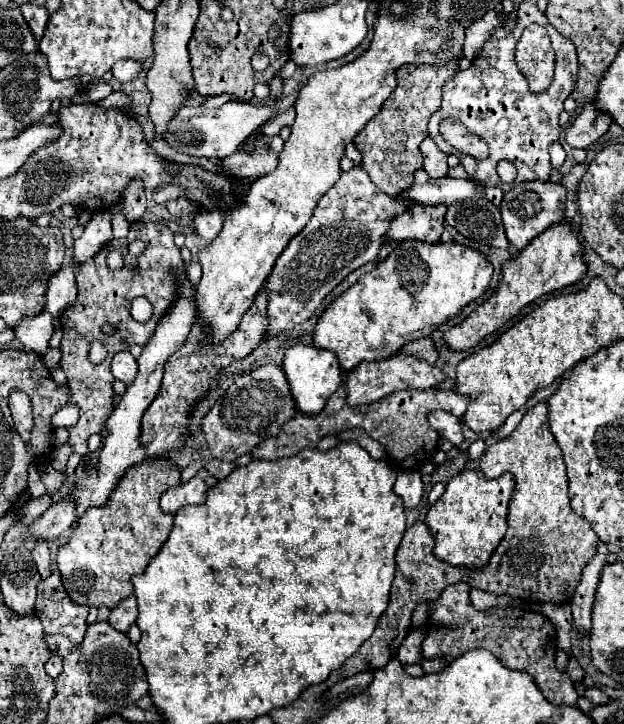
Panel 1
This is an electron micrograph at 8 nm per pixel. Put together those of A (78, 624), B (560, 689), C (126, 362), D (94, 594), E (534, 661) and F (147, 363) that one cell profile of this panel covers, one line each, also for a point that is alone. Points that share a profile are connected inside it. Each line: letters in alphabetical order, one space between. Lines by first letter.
A
B E
C
D
F

